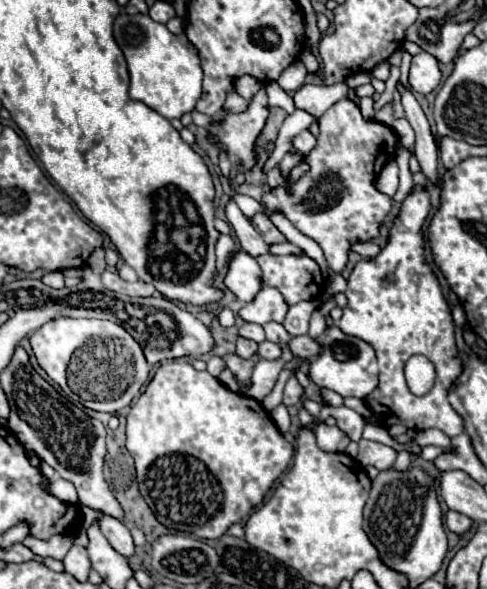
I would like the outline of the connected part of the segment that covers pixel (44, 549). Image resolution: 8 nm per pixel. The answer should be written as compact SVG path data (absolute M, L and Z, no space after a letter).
M54 535L48 541L40 541L36 537L26 537L22 541L22 545L26 545L34 555L40 555L42 559L52 557L62 561L66 557L66 551L72 547L72 541L68 535Z

